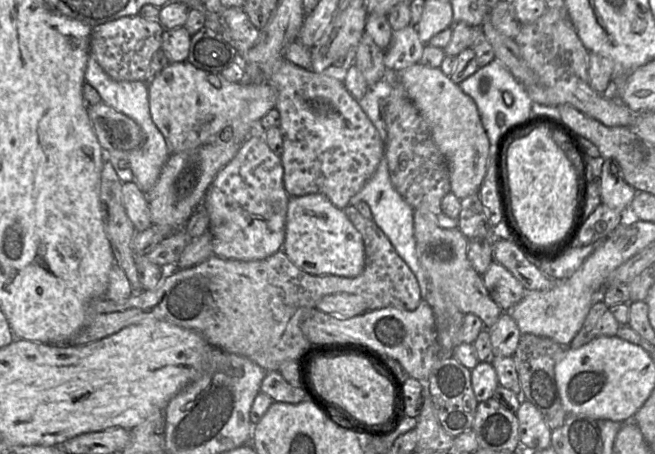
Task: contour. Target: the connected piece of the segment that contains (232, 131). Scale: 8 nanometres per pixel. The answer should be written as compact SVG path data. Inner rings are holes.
M188 61L170 63L155 77L152 77L148 82L148 96L149 96L149 109L153 122L163 134L172 152L184 152L203 145L215 143L234 143L243 145L251 134L258 131L260 120L267 114L268 111L273 109L277 101L277 91L269 84L253 84L250 82L235 83L226 80L221 73L213 73L200 70L193 66Z

